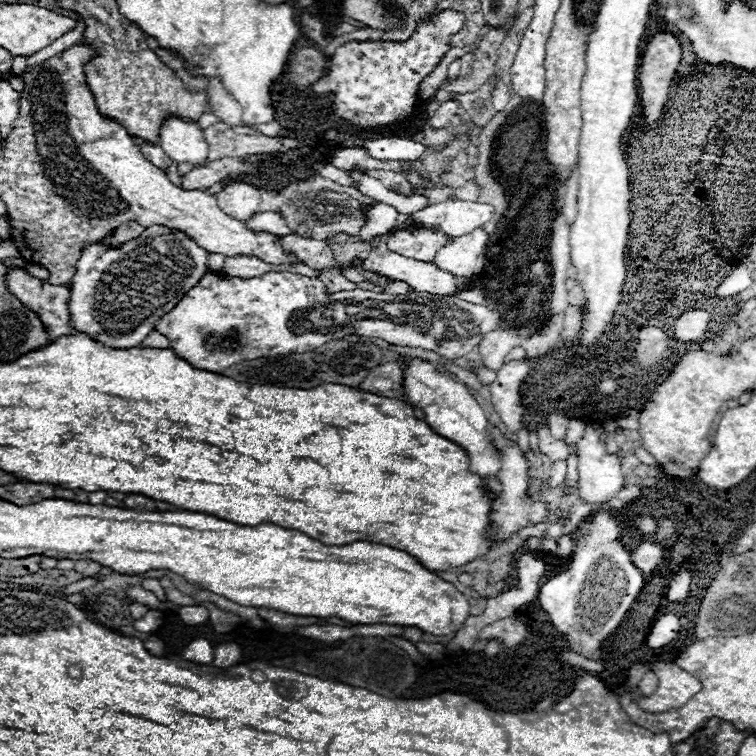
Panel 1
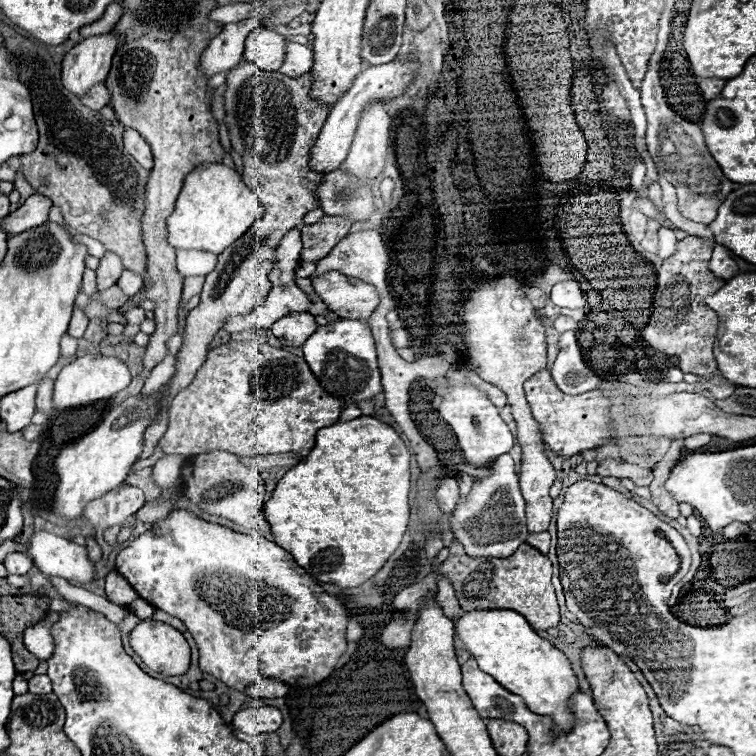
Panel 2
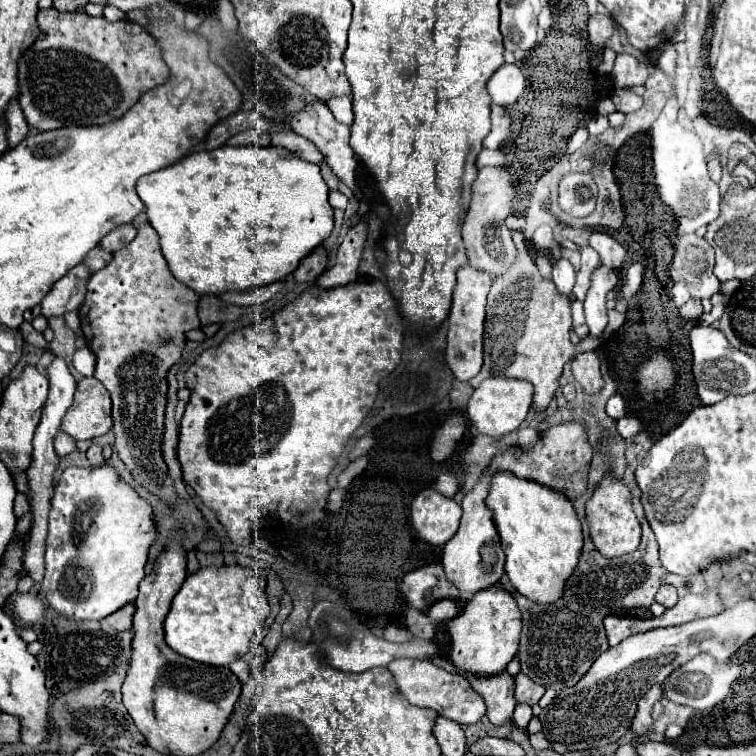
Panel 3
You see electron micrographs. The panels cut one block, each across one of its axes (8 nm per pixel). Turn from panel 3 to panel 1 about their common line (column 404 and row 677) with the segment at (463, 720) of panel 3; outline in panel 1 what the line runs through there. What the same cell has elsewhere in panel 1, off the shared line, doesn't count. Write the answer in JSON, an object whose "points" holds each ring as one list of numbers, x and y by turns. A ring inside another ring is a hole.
{"points":[[658,662,652,666,658,674,658,690,652,696,640,696,638,706,644,712,666,712,672,708,684,706,698,690,702,690,702,682,690,672,682,670,672,662]]}

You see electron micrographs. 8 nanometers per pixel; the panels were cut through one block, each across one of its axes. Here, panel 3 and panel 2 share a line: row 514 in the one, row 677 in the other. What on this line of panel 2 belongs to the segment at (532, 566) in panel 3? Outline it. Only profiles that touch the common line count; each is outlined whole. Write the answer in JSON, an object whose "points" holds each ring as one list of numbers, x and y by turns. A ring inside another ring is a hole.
{"points":[[480,610,466,612,456,620,456,634,474,656,480,670,490,674,506,690,518,694,524,704,540,716,554,718,552,732,566,734,574,726,574,712,570,712,570,698,580,690,576,674,564,652,540,638,526,618,510,610]]}

